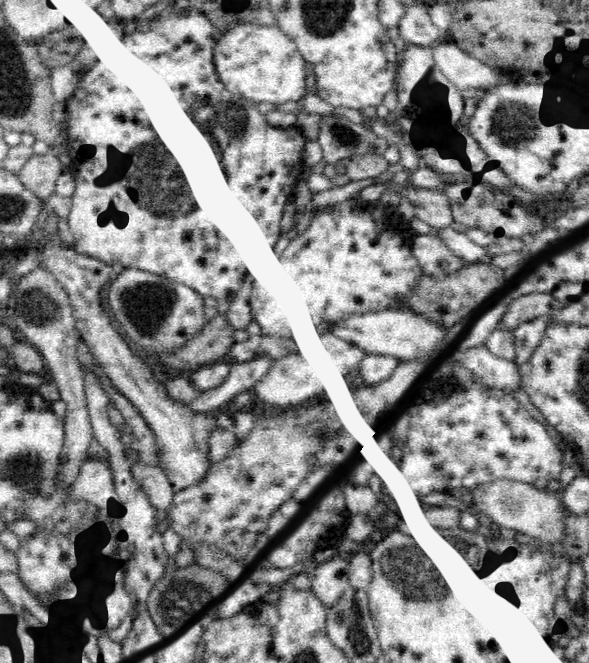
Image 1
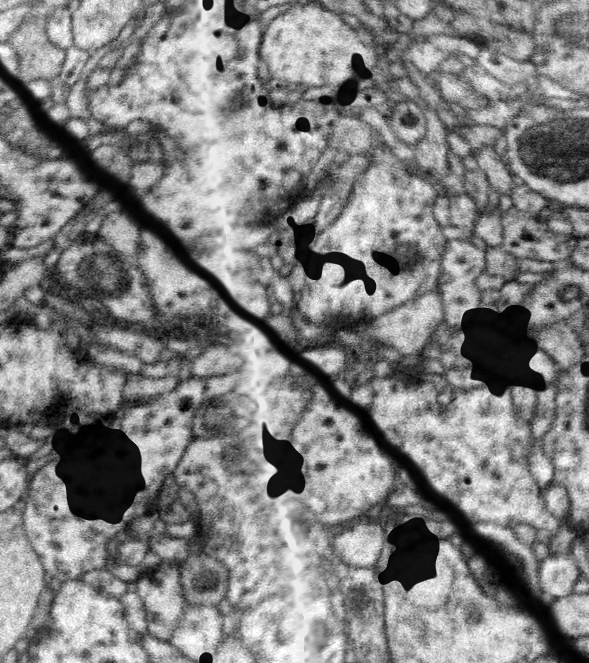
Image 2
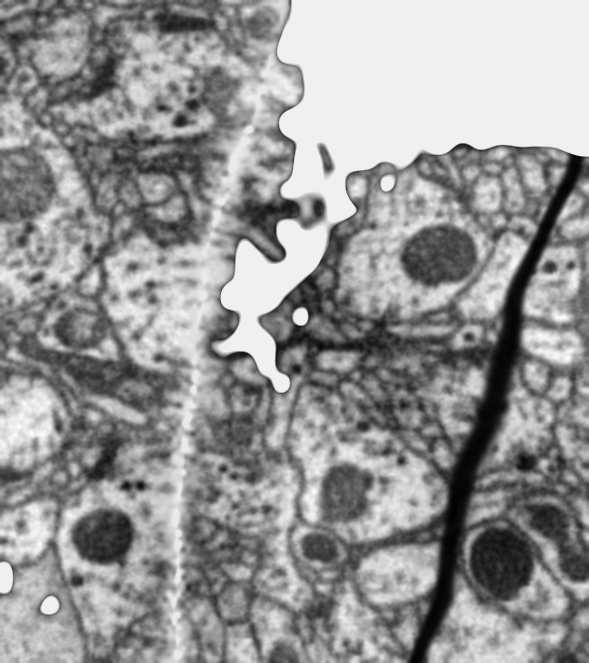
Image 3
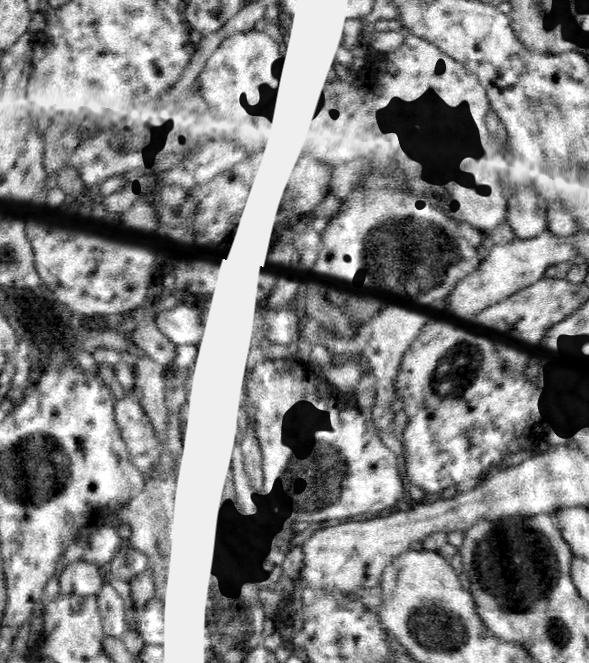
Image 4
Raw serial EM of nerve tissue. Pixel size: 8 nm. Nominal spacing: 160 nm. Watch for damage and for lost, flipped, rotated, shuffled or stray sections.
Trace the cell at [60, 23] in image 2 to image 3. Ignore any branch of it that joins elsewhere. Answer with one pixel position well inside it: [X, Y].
[20, 220]

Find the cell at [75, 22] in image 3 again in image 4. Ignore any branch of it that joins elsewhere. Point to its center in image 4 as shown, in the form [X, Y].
[7, 17]

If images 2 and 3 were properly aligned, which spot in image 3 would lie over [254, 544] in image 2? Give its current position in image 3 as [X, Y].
[280, 542]

